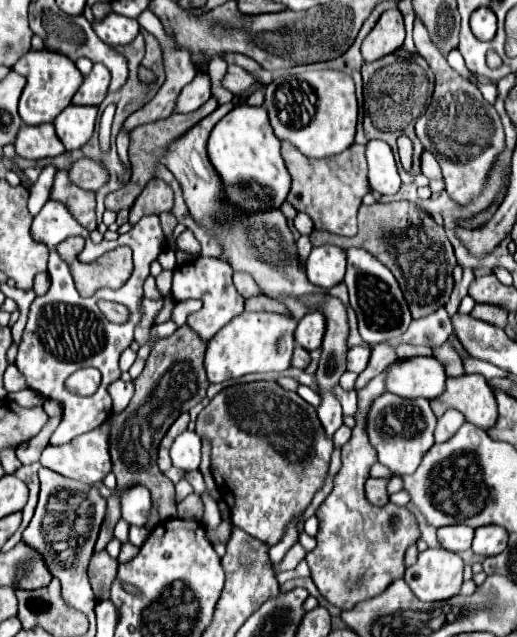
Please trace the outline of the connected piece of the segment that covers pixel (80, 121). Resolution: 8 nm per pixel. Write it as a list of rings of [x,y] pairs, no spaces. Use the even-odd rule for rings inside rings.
[[[70,104],[56,116],[54,128],[66,150],[82,148],[90,140],[96,124],[96,112],[96,106]]]

